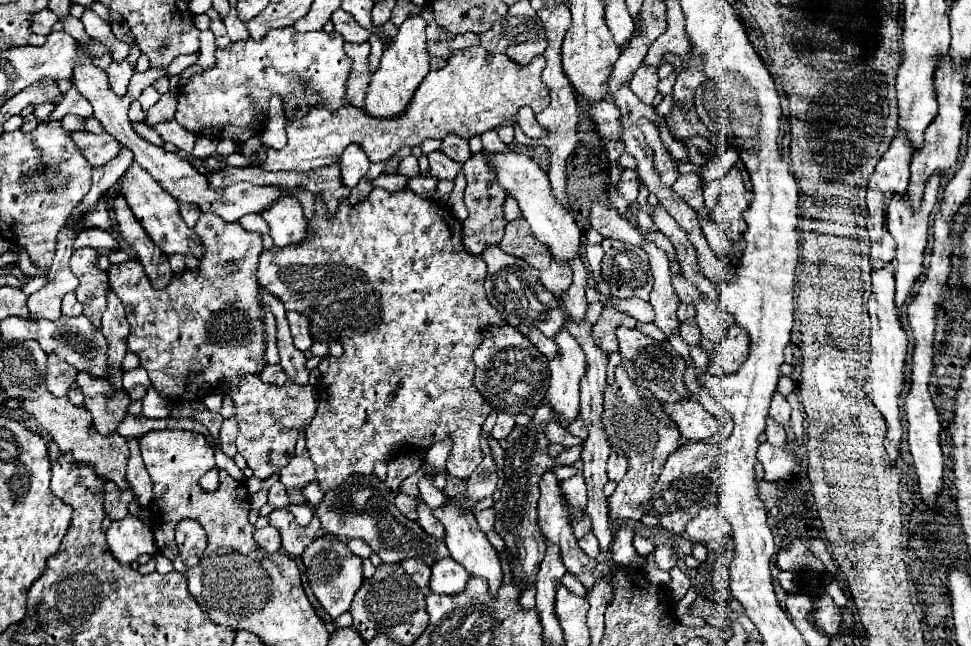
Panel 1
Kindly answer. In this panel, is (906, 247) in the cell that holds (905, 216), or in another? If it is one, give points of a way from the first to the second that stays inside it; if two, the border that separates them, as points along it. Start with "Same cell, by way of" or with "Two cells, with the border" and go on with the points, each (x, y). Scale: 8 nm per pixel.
Same cell, by way of (906, 232)

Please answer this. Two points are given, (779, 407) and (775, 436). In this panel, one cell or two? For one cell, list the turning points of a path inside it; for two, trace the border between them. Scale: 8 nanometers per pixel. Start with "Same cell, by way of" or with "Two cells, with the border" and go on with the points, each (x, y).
Two cells, with the border (768, 418), (774, 419), (774, 422), (777, 422), (778, 426), (781, 426), (782, 430), (786, 431), (786, 444)

